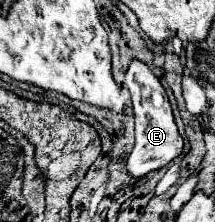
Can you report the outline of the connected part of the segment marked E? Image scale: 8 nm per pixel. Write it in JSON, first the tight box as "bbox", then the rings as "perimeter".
{"bbox":[125,60,183,178],"perimeter":[[[133,60],[125,72],[125,84],[131,92],[133,112],[135,112],[135,148],[127,158],[127,170],[135,178],[143,178],[145,174],[163,168],[171,160],[175,160],[183,152],[183,138],[173,120],[173,110],[165,88],[153,70],[141,60]]]}

